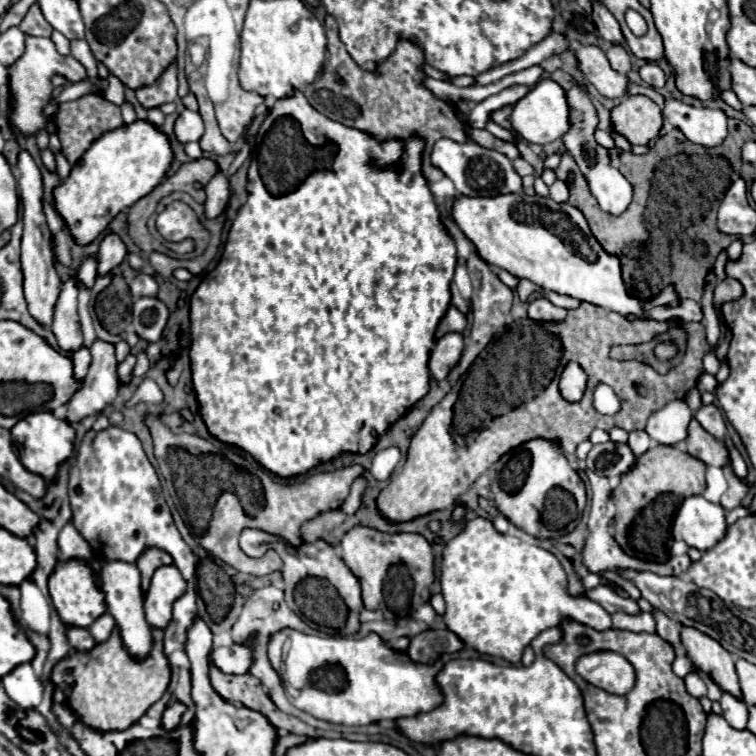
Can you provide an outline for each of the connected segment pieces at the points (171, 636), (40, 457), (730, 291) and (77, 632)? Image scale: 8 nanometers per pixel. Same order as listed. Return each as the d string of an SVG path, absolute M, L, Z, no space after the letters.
M109 427L101 433L89 431L79 449L77 465L69 473L69 497L73 511L73 525L91 545L93 553L103 561L135 563L145 547L159 547L173 557L173 563L187 579L187 593L175 601L173 619L165 629L165 655L175 649L183 651L187 629L195 621L195 563L197 557L181 539L171 511L161 493L159 477L149 463L141 441L119 427Z
M31 413L19 419L11 429L11 445L19 461L27 471L41 475L47 483L51 483L51 477L55 477L55 469L59 469L59 465L71 457L73 441L75 441L75 431L71 423L57 419L53 413Z
M725 277L723 281L717 283L715 287L715 297L713 297L713 303L715 307L719 309L723 303L727 301L735 301L743 295L743 285L737 281L737 279L731 279L731 277Z
M69 627L67 629L67 641L75 651L91 651L95 647L95 641L89 635L89 631L79 629L79 627Z

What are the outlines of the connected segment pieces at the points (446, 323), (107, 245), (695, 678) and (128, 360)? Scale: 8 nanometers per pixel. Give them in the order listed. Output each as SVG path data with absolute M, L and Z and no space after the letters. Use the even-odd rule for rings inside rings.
M449 305L445 317L441 319L441 323L439 323L439 327L435 331L435 338L439 339L439 337L443 337L443 335L451 333L451 331L461 333L465 329L465 325L467 325L465 315L459 309L455 309L453 305Z
M109 233L105 235L105 239L99 245L99 275L107 275L107 271L111 271L113 267L117 267L123 259L127 257L127 249L125 243L121 241L121 237L117 233Z
M691 671L691 673L685 675L685 687L687 687L687 693L691 693L697 699L707 695L707 685L705 685L705 681L701 679L701 675L697 671Z
M128 355L125 358L125 361L117 367L117 375L119 375L119 379L121 379L121 381L129 381L129 377L131 377L131 373L133 373L136 361L136 356Z

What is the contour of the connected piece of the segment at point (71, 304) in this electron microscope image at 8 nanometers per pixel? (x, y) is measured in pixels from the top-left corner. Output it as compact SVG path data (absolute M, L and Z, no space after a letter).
M69 279L61 285L61 293L55 307L51 331L57 337L61 351L75 353L83 347L81 323L77 317L77 279Z

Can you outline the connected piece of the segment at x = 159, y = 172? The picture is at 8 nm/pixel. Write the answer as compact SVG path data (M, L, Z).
M135 121L103 133L79 159L67 179L53 189L55 209L75 243L89 245L111 223L111 219L149 195L165 177L173 161L169 139L147 121Z

